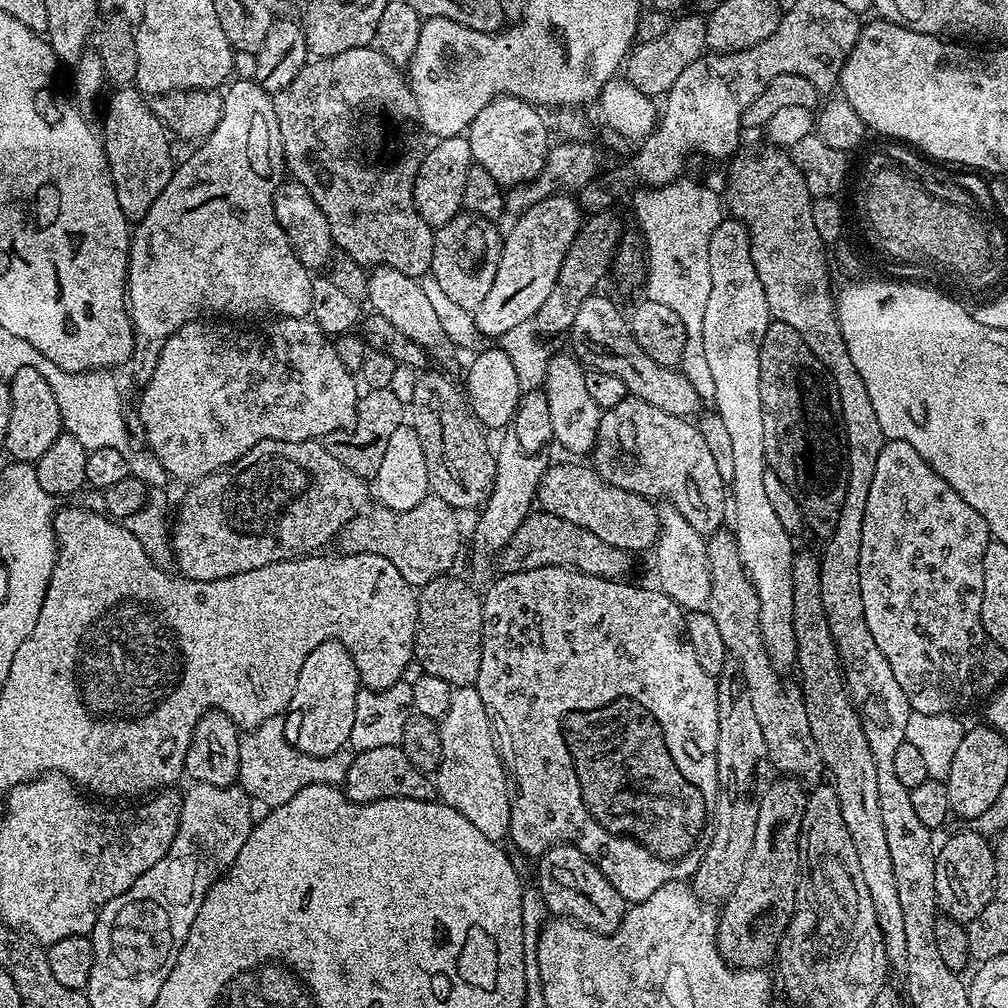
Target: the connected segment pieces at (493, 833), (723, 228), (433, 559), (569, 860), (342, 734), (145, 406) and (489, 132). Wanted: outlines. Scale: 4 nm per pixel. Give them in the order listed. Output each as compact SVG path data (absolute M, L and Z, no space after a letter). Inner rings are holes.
M469 686L453 691L450 710L446 710L444 719L439 721L439 725L442 734L442 762L440 769L434 774L439 799L446 806L458 810L458 814L462 814L462 818L472 823L481 834L486 834L486 838L497 842L503 841L508 836L512 809L510 777L504 761L500 759L500 751L496 749L496 736L492 732L492 723L486 714L486 705L482 703L482 694L478 694L476 687Z
M735 218L721 219L718 230L714 230L714 234L710 238L710 299L706 301L706 318L702 326L702 346L706 350L706 363L710 366L710 374L714 377L714 411L716 415L722 418L722 423L726 426L726 431L730 433L732 447L734 453L734 478L730 481L730 516L736 519L736 528L734 527L734 535L736 545L738 546L738 554L742 558L742 566L746 570L746 574L752 579L754 590L758 594L758 602L760 603L760 633L764 639L764 644L768 648L768 657L771 658L777 669L792 668L796 663L796 639L794 638L794 578L792 577L792 558L794 555L794 547L792 548L793 533L786 530L786 526L782 526L778 514L774 514L774 505L768 501L766 495L766 474L770 471L768 463L768 455L766 454L766 434L762 434L762 394L760 393L760 347L762 346L762 338L766 338L766 330L769 324L773 321L772 311L766 302L766 290L762 288L762 278L758 276L758 270L754 268L754 258L752 257L752 243L750 242L750 234L748 227L741 220Z
M431 494L422 498L418 506L405 512L372 506L340 531L339 551L344 554L378 554L378 558L390 558L398 574L402 574L408 584L419 590L431 580L453 571L452 563L460 552L460 520L456 516L459 516L457 509Z
M556 844L539 857L538 864L540 869L536 872L535 887L553 917L572 920L603 936L611 936L618 930L624 913L630 907L629 901L614 890L606 874L602 874L602 870L598 870L582 850L572 844Z
M337 640L322 642L302 662L302 674L298 674L298 686L294 686L294 698L290 698L283 713L285 738L290 746L304 755L334 755L348 744L350 730L354 730L356 695L362 690L360 672L354 666L354 658Z
M308 316L302 318L276 318L265 332L243 332L243 327L233 326L228 322L205 322L195 320L186 326L182 326L175 334L169 338L162 346L158 364L154 366L154 374L150 382L143 385L140 396L140 420L145 424L144 436L148 439L147 447L153 456L162 462L162 466L168 471L169 477L173 481L188 480L195 482L230 466L238 458L242 458L246 453L258 446L258 442L263 440L285 440L286 442L302 442L303 440L320 440L324 436L331 437L333 434L351 428L356 421L356 414L361 389L356 389L358 385L357 377L346 366L342 366L341 359L338 358L338 350L335 343L322 331L320 327Z
M500 96L491 100L478 113L478 118L470 122L466 133L475 167L486 170L486 174L490 174L494 182L508 190L538 179L546 166L550 149L550 124L540 117L540 112L537 105L527 104L525 100L513 96Z

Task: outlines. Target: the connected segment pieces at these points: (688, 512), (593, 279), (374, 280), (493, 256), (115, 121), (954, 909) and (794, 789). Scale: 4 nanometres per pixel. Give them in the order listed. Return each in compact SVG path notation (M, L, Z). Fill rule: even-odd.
M627 396L601 415L596 447L590 456L596 459L596 472L606 482L674 505L678 514L705 538L721 531L724 516L726 520L726 481L718 474L714 457L691 419L666 414L650 402Z
M615 211L591 213L583 221L579 235L570 246L562 264L562 270L550 292L550 298L542 302L534 318L536 328L544 338L560 336L569 331L578 314L578 306L597 291L596 283L613 267L616 251L620 249L624 236L624 224L615 216Z
M376 266L368 272L368 299L372 304L371 311L377 316L386 318L397 330L402 330L406 338L418 342L424 352L427 352L433 361L452 360L458 355L458 349L442 330L441 319L426 298L420 280L415 276L402 274L402 270L394 270L390 266Z
M460 211L446 226L435 229L434 258L430 275L442 285L443 293L458 306L474 310L490 294L494 278L498 274L498 262L502 254L502 232L493 221Z
M116 88L113 93L107 97L108 105L107 100L103 105L104 149L118 194L118 206L122 206L122 214L128 221L139 222L150 214L150 206L154 206L158 194L166 190L166 182L172 177L174 159L168 145L170 132L139 88Z
M966 830L956 832L944 845L939 845L934 866L934 890L937 909L967 925L985 909L994 894L994 854L989 837Z
M781 775L760 793L758 826L754 826L754 847L734 894L723 901L716 921L716 945L733 968L764 968L777 959L780 943L796 909L796 889L802 871L800 823L808 792L801 781Z

